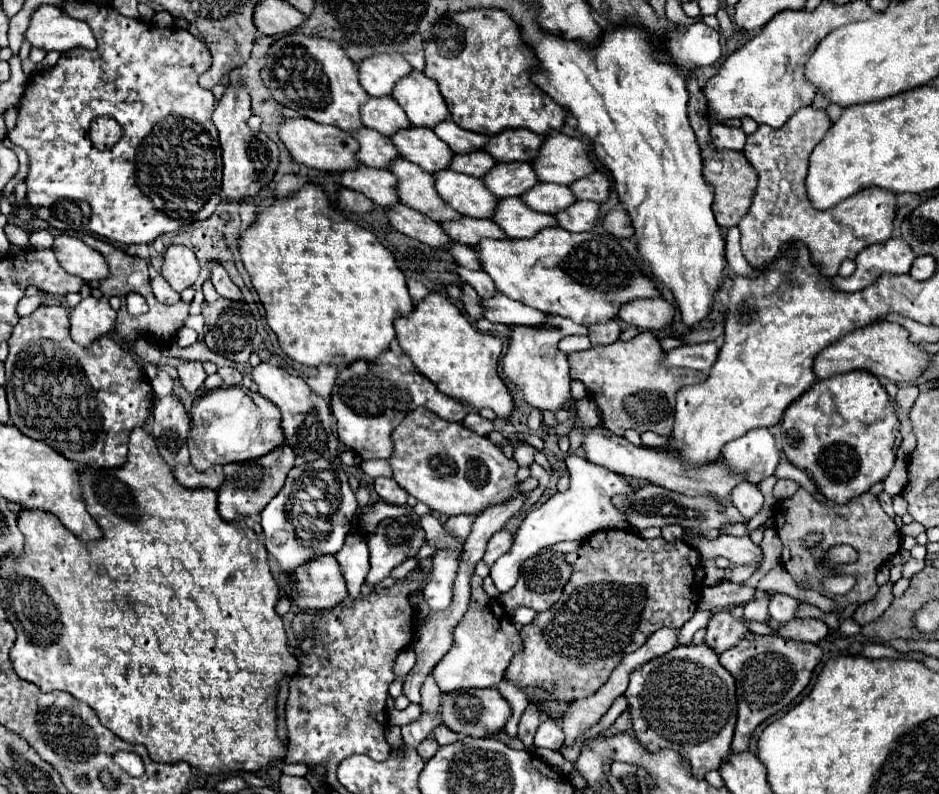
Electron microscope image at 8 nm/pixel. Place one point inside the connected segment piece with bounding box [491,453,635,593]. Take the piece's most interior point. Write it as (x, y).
(587, 506)

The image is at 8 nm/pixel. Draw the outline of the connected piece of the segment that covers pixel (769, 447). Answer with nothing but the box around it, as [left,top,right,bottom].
[721,429,781,485]

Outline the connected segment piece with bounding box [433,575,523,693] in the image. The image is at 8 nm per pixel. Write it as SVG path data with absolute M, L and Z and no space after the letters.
M473 575L471 603L467 613L463 615L463 619L453 631L455 635L453 647L433 669L433 677L439 689L445 693L459 691L459 689L473 689L473 687L497 687L513 655L523 649L519 631L509 621L509 615L499 605L499 601L485 595L485 591L481 589L481 581L483 581L481 577Z

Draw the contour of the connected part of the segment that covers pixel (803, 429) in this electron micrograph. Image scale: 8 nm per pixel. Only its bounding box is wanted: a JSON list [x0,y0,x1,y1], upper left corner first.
[781,371,899,505]

